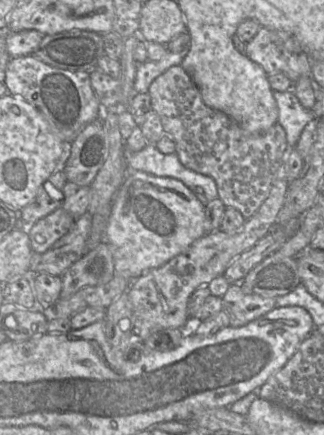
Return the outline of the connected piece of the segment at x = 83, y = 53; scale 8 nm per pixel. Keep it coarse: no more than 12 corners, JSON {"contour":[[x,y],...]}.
{"contour":[[44,34],[35,58],[70,71],[93,71],[102,34]]}

